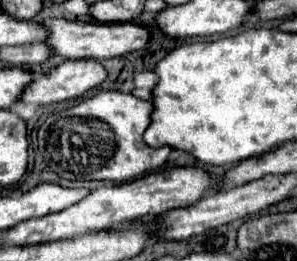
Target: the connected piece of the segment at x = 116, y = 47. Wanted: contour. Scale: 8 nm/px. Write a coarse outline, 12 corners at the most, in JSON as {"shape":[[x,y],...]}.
{"shape":[[48,18],[54,54],[104,60],[144,48],[140,24]]}

